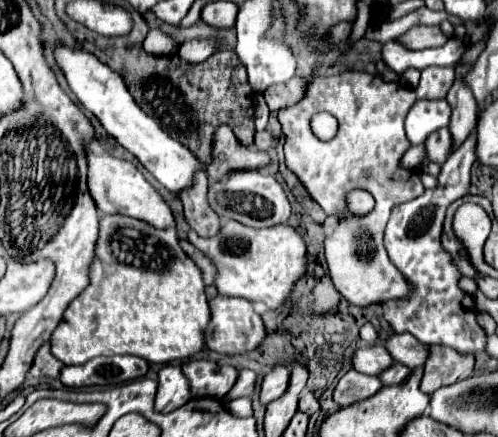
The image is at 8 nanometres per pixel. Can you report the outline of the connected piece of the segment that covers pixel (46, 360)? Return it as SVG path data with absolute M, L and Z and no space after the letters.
M44 343L36 353L36 359L34 359L32 367L30 367L30 375L34 375L34 377L58 377L62 367L64 367L64 363L58 361L52 355L50 343Z

